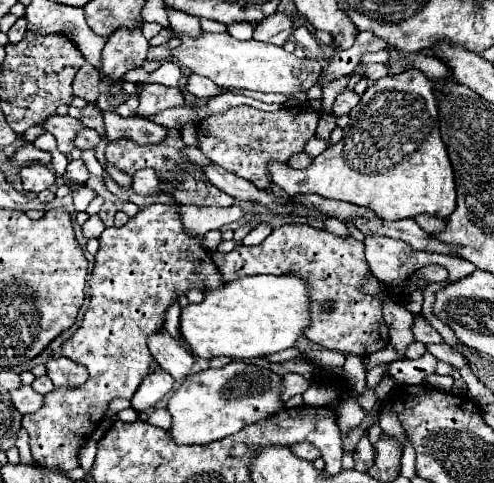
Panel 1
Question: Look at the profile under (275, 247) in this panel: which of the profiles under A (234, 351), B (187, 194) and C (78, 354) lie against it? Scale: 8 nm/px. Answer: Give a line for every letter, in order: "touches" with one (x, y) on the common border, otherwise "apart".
A: touches (280, 275)
B: apart
C: touches (216, 267)

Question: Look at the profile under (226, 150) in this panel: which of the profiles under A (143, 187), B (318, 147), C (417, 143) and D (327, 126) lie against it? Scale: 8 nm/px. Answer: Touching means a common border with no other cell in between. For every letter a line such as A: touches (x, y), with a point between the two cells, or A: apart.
A: apart
B: touches (307, 142)
C: touches (269, 169)
D: touches (317, 124)

